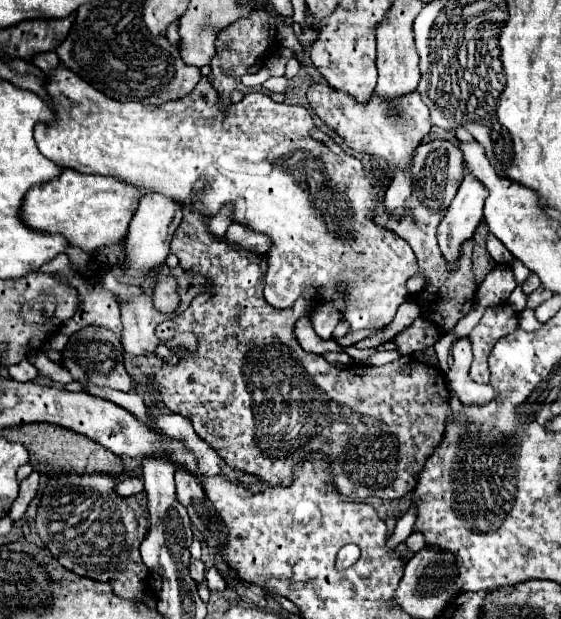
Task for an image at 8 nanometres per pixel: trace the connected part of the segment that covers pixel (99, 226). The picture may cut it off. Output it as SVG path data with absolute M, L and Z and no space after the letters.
M64 168L58 180L34 186L22 204L22 218L34 230L50 234L66 234L72 246L86 252L96 248L118 244L128 234L128 224L134 218L134 210L142 200L142 188L108 178L108 176L86 176L76 170Z

